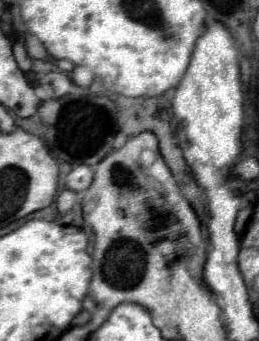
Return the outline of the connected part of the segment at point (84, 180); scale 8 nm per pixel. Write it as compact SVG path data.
M81 165L81 167L75 167L75 169L67 175L65 185L67 185L67 189L71 189L71 191L81 191L81 189L87 189L87 187L91 185L91 181L93 181L93 167Z

